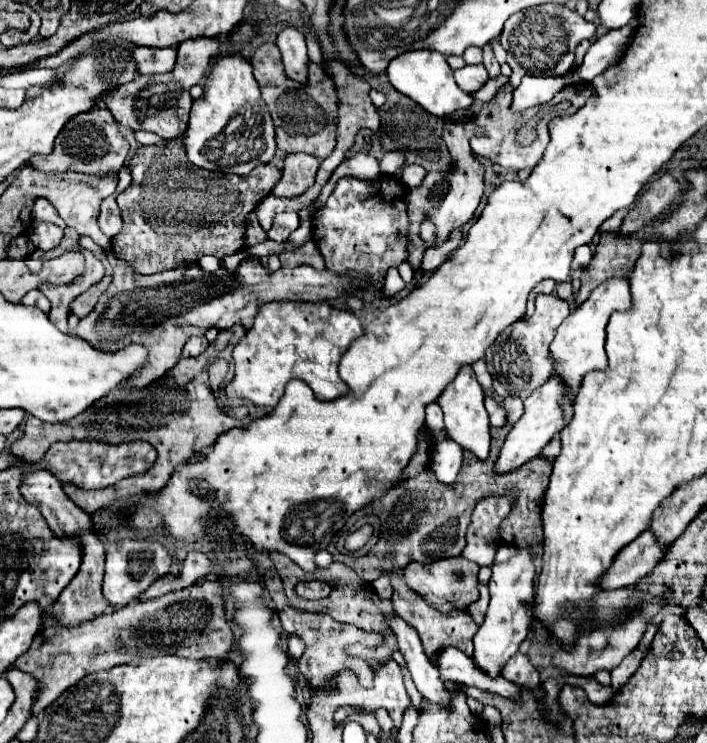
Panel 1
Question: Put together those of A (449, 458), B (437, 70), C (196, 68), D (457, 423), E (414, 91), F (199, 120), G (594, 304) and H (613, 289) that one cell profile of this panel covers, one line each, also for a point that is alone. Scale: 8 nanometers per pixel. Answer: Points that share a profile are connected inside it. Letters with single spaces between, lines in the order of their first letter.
A
B E
C
D
F
G H

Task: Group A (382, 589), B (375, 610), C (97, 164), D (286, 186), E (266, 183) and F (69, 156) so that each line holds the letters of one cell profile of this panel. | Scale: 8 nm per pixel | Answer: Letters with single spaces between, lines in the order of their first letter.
A
B
C F
D
E

